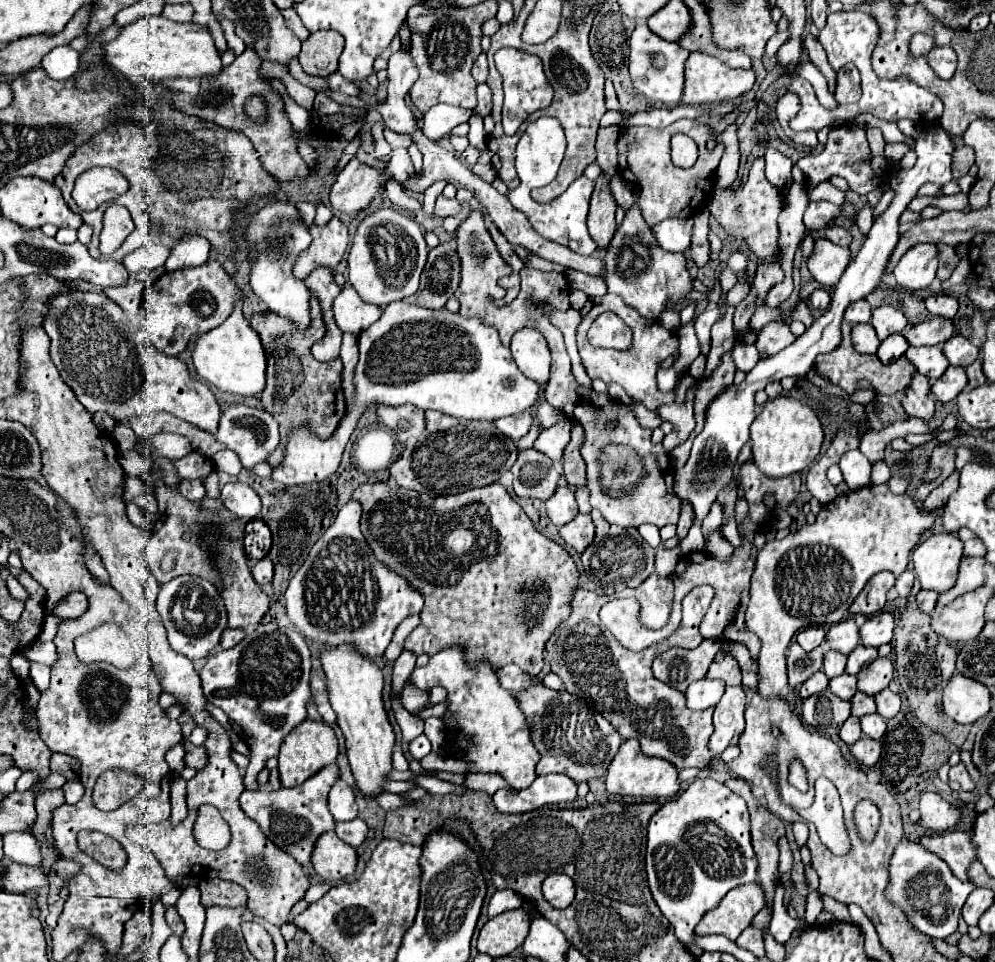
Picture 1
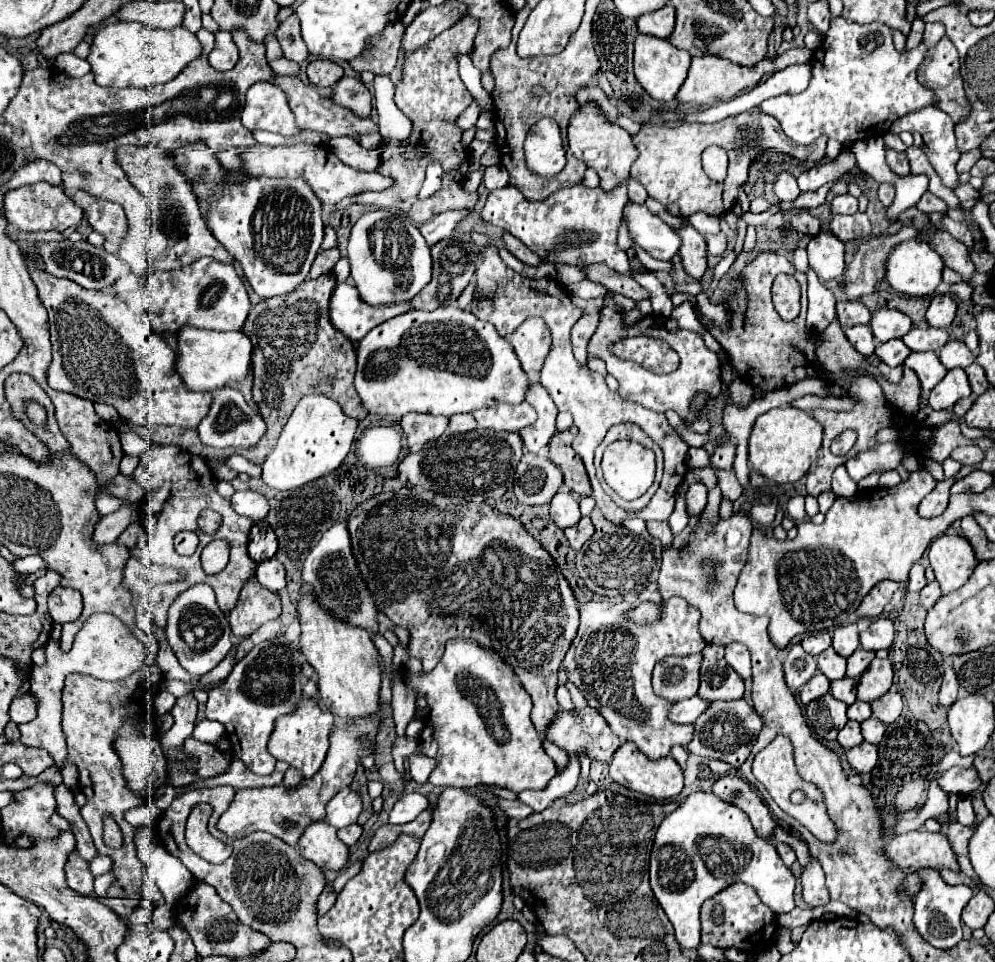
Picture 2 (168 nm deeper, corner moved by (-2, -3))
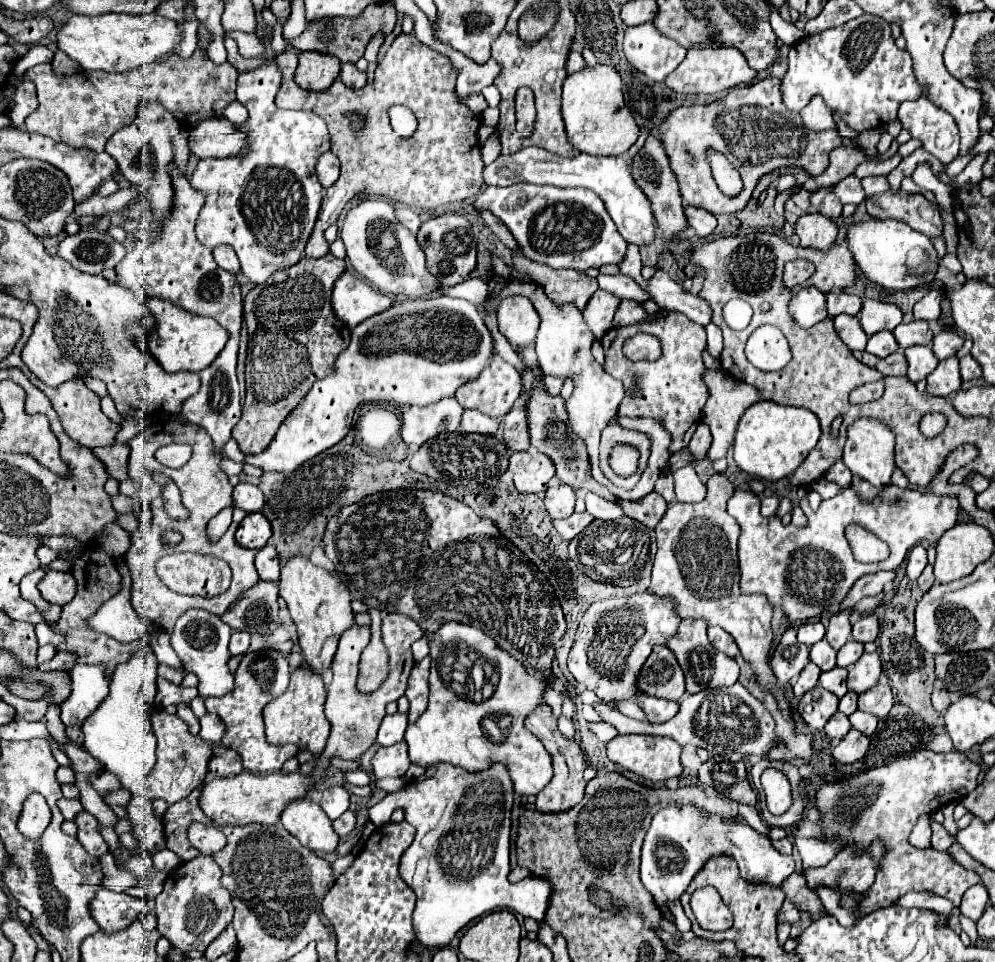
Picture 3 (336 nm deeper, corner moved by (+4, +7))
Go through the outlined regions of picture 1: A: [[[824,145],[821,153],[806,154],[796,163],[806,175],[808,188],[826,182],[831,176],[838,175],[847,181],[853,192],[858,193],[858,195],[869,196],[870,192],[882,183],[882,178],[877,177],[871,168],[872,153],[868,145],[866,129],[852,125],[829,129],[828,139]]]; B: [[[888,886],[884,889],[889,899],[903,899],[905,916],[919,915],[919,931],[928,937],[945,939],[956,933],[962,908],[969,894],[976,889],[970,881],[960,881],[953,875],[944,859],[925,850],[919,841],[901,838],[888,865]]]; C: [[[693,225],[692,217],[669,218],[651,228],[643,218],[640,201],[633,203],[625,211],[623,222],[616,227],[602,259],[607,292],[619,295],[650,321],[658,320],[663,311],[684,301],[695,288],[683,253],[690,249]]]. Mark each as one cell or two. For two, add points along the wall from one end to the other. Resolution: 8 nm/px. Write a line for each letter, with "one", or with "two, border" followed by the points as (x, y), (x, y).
A: one
B: one
C: two, border (652, 228), (653, 236), (664, 250), (682, 253)

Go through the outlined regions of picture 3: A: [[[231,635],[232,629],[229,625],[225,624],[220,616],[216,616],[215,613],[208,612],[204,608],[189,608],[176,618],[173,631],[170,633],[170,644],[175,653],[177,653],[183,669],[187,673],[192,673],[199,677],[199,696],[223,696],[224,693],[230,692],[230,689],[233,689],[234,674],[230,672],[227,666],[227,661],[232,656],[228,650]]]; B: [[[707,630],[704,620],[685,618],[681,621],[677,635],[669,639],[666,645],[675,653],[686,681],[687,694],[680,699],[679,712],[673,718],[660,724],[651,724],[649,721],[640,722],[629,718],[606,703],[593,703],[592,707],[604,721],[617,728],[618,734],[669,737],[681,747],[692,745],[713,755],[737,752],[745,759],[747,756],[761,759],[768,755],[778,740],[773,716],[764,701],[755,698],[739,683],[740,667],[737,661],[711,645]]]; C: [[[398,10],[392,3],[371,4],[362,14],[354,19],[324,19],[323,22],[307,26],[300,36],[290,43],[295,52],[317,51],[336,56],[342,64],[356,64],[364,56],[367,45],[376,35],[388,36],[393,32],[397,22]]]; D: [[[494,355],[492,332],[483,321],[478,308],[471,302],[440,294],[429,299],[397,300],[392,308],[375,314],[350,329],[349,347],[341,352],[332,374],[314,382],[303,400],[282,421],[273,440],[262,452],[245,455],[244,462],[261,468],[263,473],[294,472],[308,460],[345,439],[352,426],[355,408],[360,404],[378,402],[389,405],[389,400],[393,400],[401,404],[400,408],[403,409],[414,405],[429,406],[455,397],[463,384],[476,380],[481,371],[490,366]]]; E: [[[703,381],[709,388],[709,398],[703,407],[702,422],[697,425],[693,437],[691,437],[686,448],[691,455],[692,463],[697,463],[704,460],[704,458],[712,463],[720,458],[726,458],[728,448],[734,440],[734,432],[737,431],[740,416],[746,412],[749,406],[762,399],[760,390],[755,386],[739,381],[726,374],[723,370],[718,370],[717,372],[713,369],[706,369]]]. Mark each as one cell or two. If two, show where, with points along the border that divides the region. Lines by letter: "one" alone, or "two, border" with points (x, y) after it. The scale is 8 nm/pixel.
A: one
B: two, border (738, 681), (731, 685), (716, 688), (706, 687), (700, 691), (687, 694)
C: one
D: one
E: two, border (702, 422), (709, 428), (711, 437), (711, 443), (706, 454), (707, 458)

